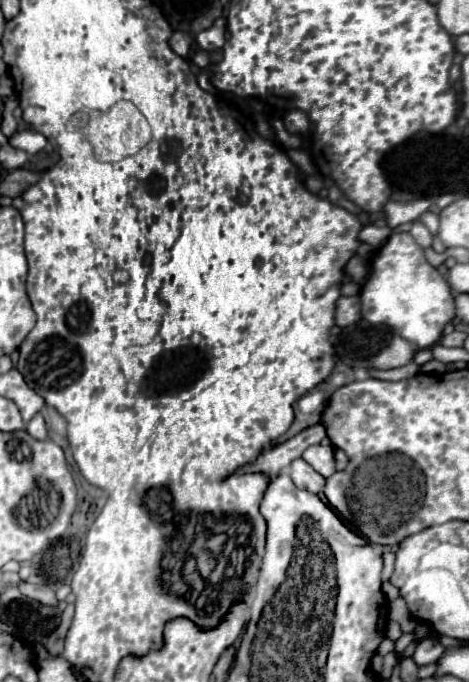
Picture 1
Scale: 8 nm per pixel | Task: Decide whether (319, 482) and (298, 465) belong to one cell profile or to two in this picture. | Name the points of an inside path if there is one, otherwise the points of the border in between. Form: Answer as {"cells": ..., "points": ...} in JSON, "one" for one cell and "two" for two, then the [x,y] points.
{"cells":"one","points":[[305,477]]}

